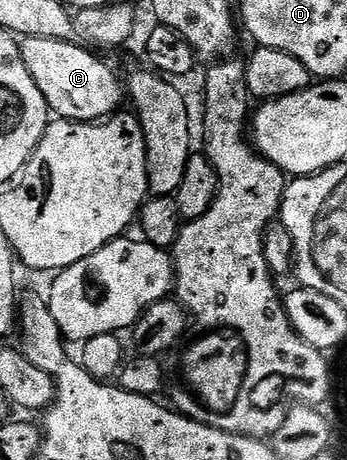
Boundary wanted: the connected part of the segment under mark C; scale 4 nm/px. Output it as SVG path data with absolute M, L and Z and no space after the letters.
M48 37L23 38L20 46L22 60L28 73L32 73L32 81L36 81L40 93L44 93L44 101L58 119L97 123L115 114L121 108L118 106L122 99L124 103L123 84L108 64L94 56L97 54L93 50L74 41L52 41Z

